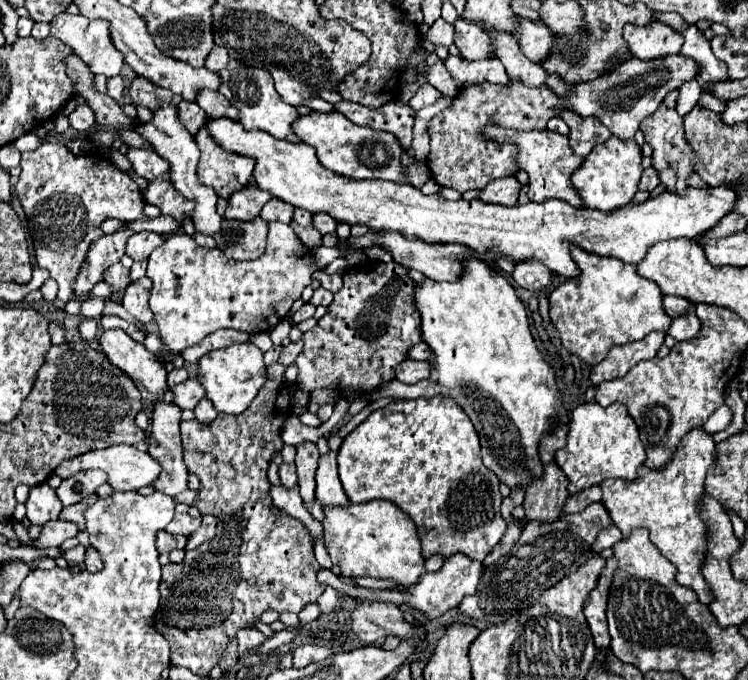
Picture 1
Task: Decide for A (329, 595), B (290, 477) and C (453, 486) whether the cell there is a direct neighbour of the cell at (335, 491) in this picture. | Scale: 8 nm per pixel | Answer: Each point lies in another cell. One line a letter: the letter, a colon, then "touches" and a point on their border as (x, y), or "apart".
A: apart
B: apart
C: touches (340, 479)

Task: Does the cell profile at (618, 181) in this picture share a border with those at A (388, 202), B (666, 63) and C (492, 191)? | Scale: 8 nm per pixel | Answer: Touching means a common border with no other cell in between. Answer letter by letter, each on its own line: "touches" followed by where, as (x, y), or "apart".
A: touches (606, 212)
B: touches (621, 138)
C: apart

